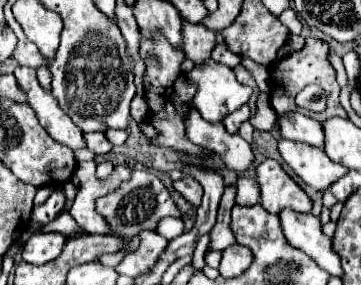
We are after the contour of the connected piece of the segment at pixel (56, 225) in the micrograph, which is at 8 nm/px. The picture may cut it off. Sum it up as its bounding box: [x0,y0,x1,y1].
[41,211,86,237]

